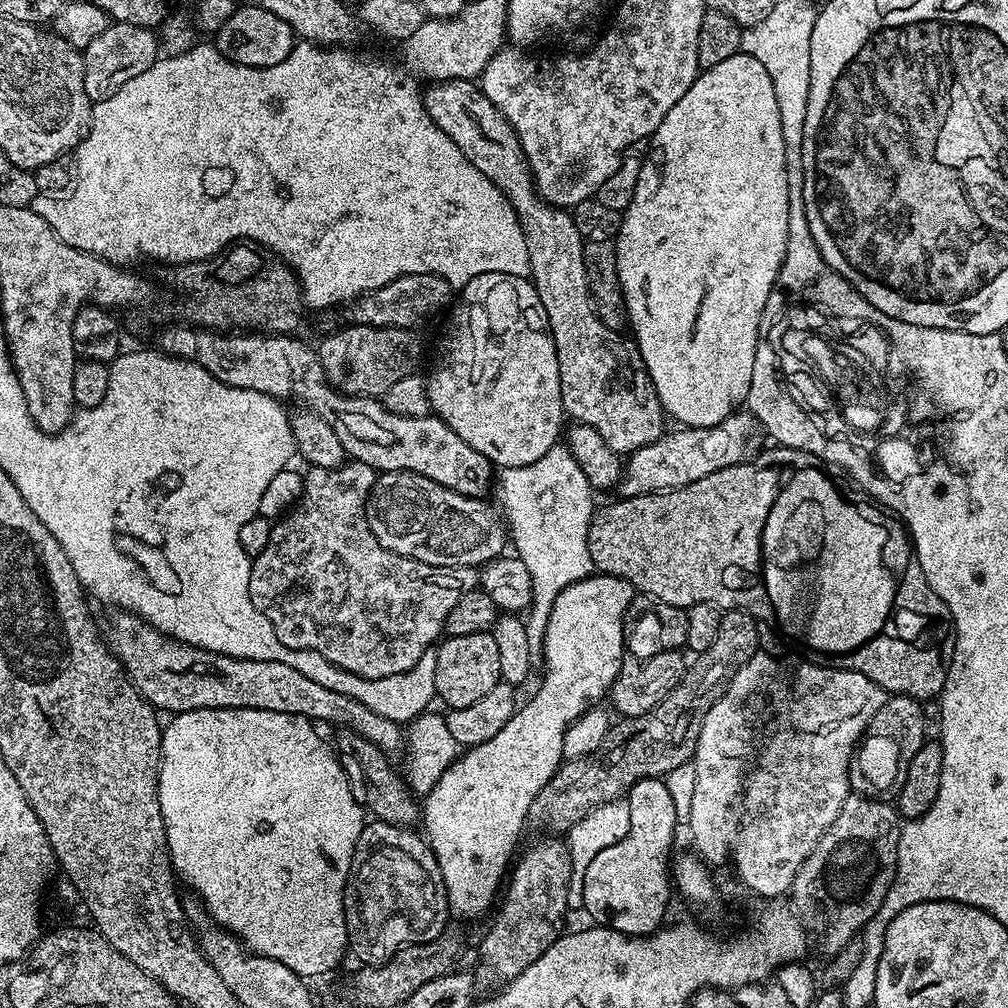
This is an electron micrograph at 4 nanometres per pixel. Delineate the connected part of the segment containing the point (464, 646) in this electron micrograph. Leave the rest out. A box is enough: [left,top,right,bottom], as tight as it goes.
[434,632,501,709]

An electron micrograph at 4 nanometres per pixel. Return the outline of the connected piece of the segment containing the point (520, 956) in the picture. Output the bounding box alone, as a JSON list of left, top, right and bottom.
[480,836,573,982]

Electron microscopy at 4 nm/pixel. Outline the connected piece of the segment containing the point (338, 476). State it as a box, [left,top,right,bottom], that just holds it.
[250,459,477,680]

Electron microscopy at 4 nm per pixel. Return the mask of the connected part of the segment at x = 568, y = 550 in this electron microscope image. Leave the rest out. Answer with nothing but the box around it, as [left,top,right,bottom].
[498,446,594,658]

